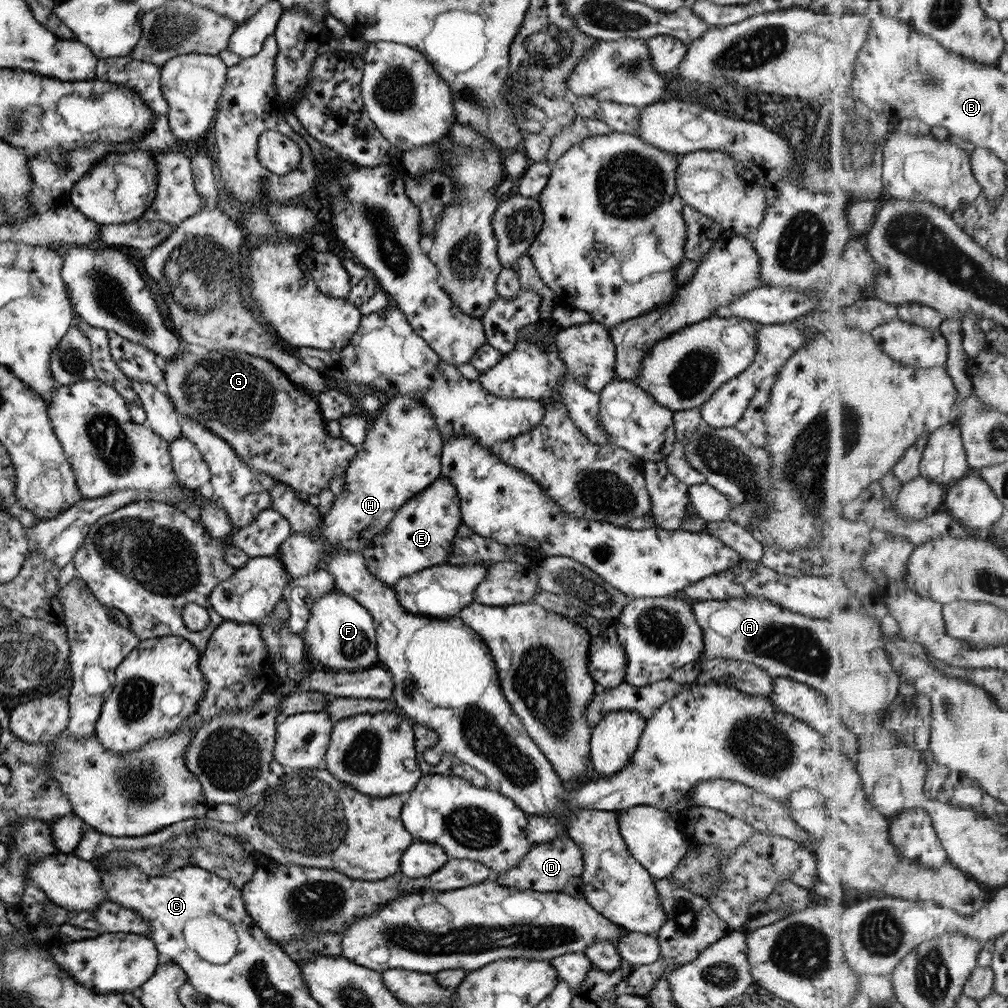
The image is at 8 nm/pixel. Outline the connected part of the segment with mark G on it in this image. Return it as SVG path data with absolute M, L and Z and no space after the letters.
M207 350L207 352L179 352L173 360L158 360L162 372L165 385L166 395L174 402L174 409L177 414L188 416L191 420L194 420L200 426L207 428L209 432L212 432L215 436L218 436L221 440L224 440L231 448L232 451L239 456L239 460L247 465L252 471L264 478L272 478L272 480L278 480L286 486L289 486L293 491L299 492L299 494L305 494L310 496L317 496L321 490L328 488L327 481L332 476L344 475L345 467L350 463L351 457L355 454L357 446L349 444L345 439L333 438L326 433L325 418L321 414L317 399L310 395L307 391L304 391L301 387L296 387L287 377L286 374L277 368L273 363L267 360L250 356L249 354L234 352L231 350Z

